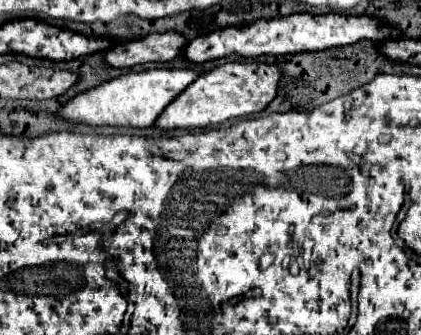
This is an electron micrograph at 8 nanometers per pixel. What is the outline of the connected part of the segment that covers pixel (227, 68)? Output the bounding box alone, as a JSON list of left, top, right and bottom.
[155,62,283,128]

